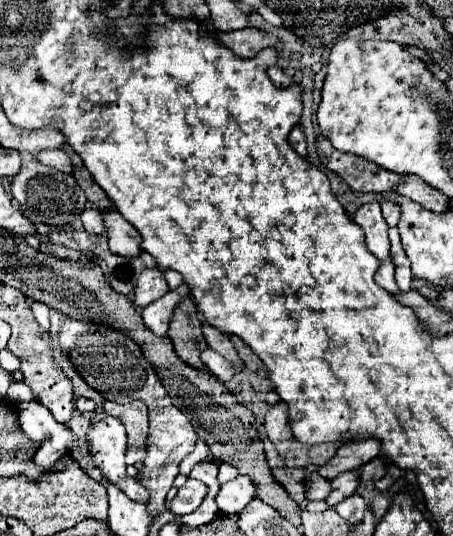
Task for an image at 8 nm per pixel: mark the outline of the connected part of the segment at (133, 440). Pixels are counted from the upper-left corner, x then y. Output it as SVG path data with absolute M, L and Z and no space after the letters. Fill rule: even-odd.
M104 401L104 411L108 415L116 415L128 433L128 447L134 447L136 451L146 451L146 437L148 437L148 411L142 401L130 401L130 403L114 403Z

